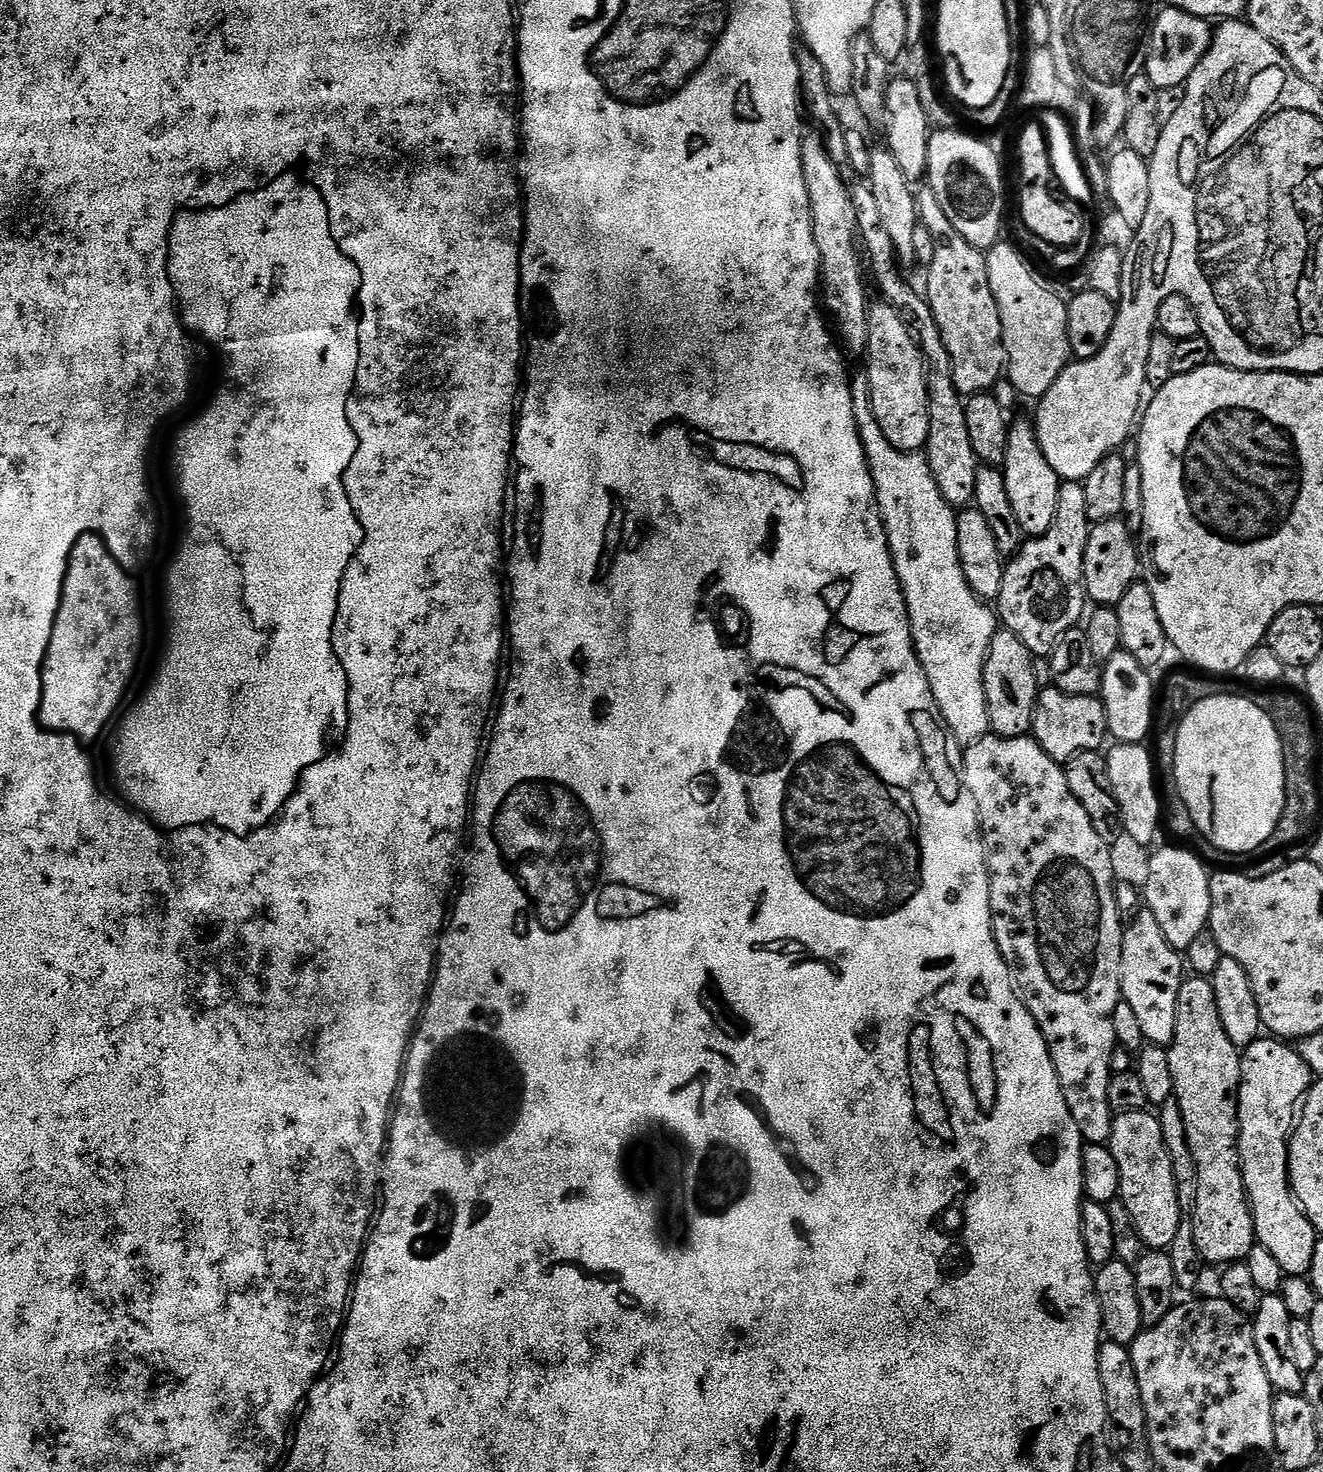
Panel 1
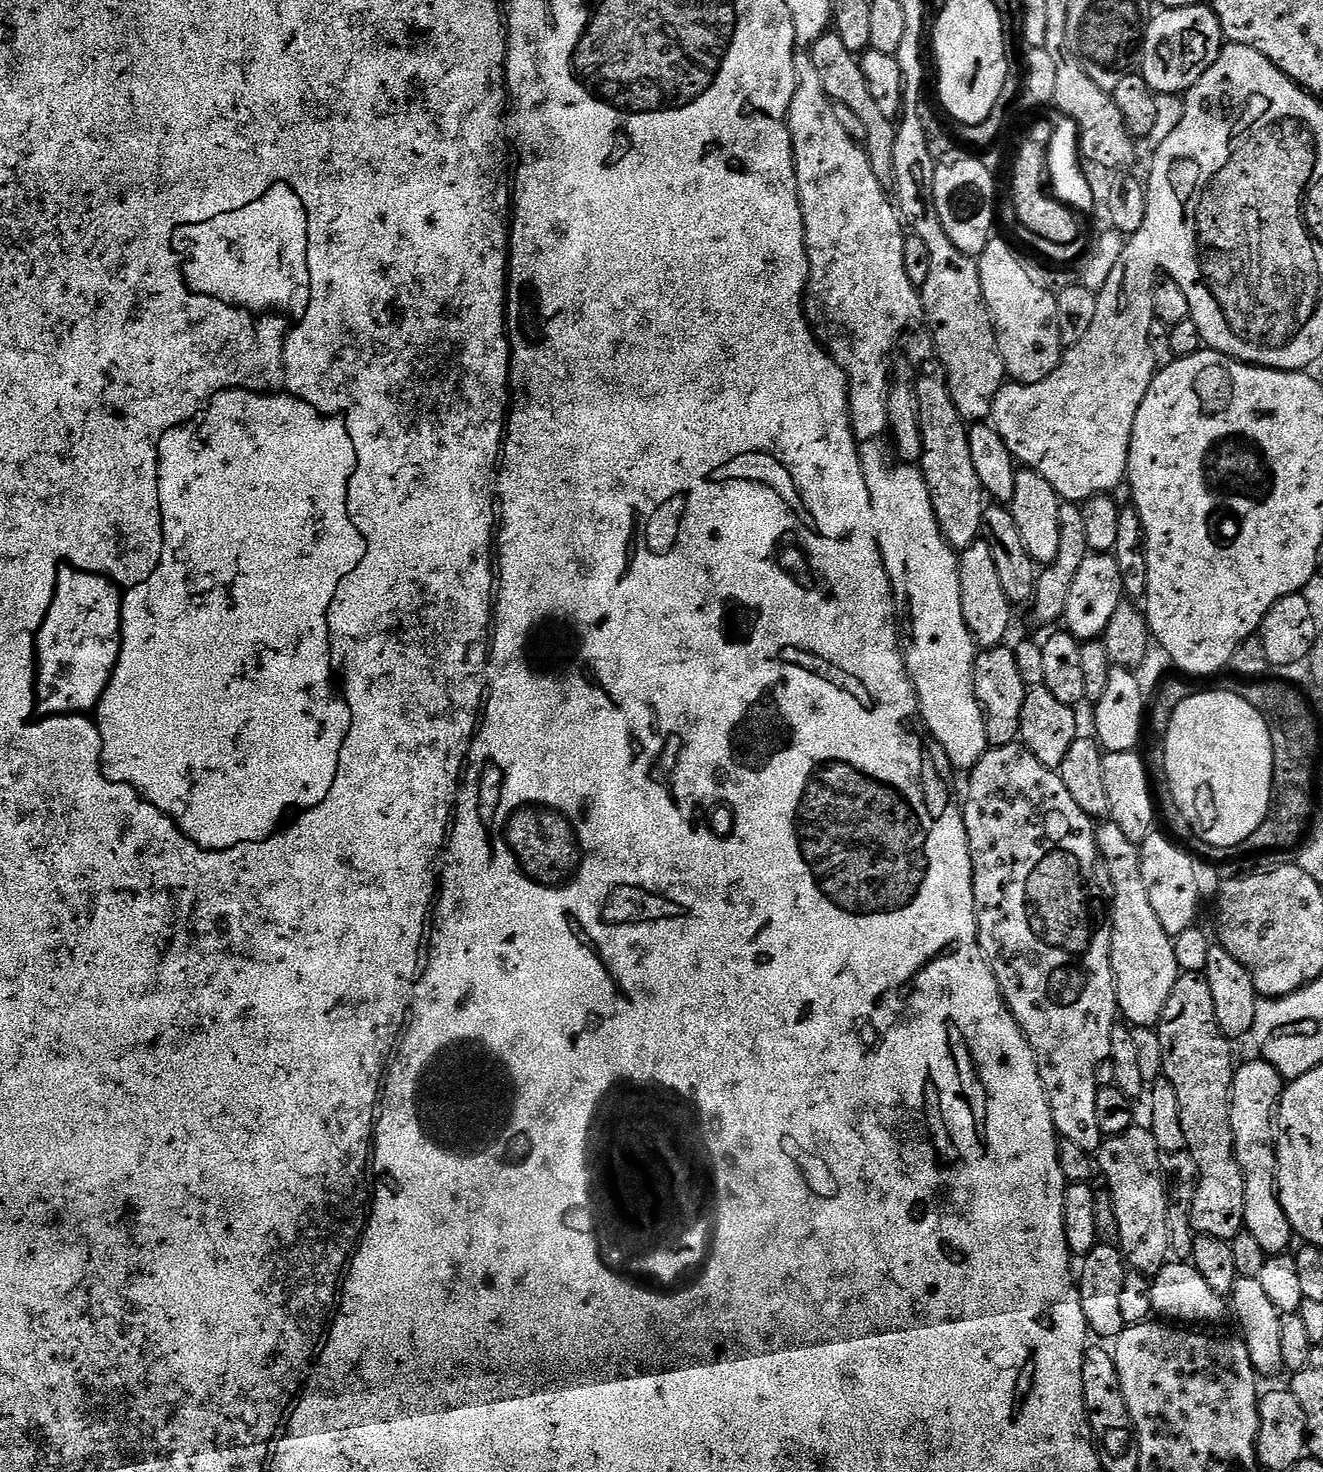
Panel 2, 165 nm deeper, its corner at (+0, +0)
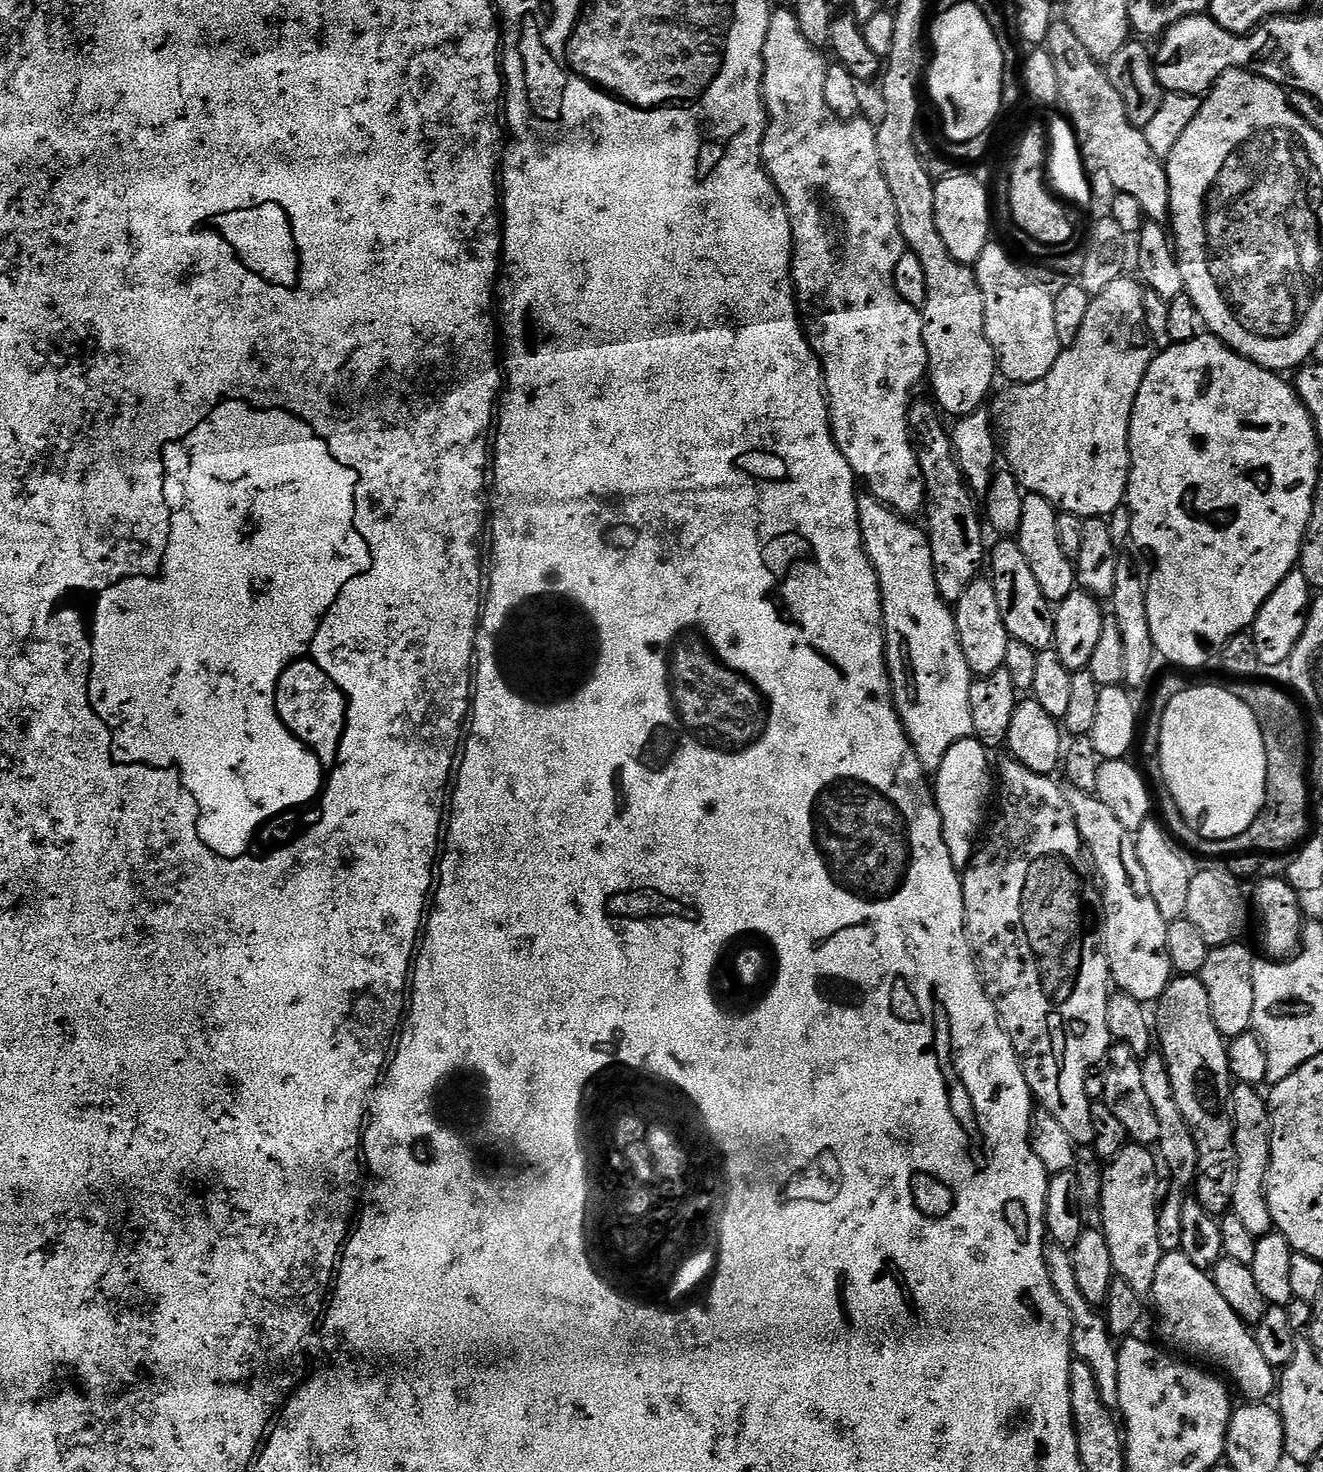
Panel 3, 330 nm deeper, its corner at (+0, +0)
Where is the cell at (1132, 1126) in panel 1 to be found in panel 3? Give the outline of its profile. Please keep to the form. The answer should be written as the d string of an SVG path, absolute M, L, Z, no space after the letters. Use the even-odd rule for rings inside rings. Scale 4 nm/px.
M1135 1142L1125 1143L1121 1152L1107 1161L1100 1195L1104 1223L1102 1231L1110 1246L1116 1276L1128 1280L1130 1286L1141 1294L1151 1293L1154 1274L1165 1254L1158 1242L1158 1218L1162 1203L1159 1171L1161 1169L1151 1147Z

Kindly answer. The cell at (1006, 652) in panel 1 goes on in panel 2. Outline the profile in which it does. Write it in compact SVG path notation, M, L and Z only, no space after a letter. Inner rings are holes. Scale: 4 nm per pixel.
M1008 646L983 649L977 655L972 681L980 707L984 709L989 745L1001 748L1007 744L1017 743L1022 722L1022 706L1026 702L1029 685L1025 684L1022 674L1018 674L1015 651Z

